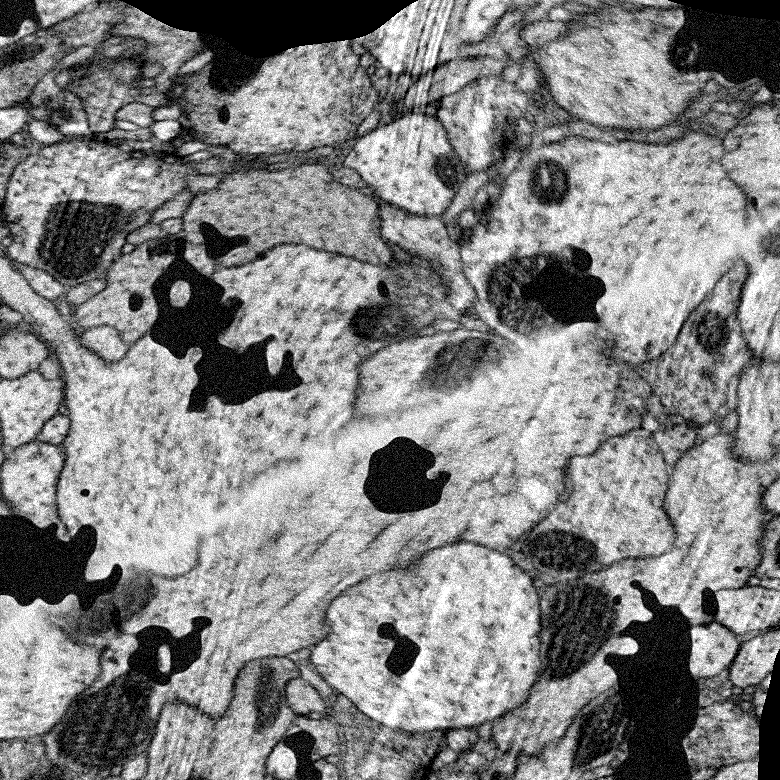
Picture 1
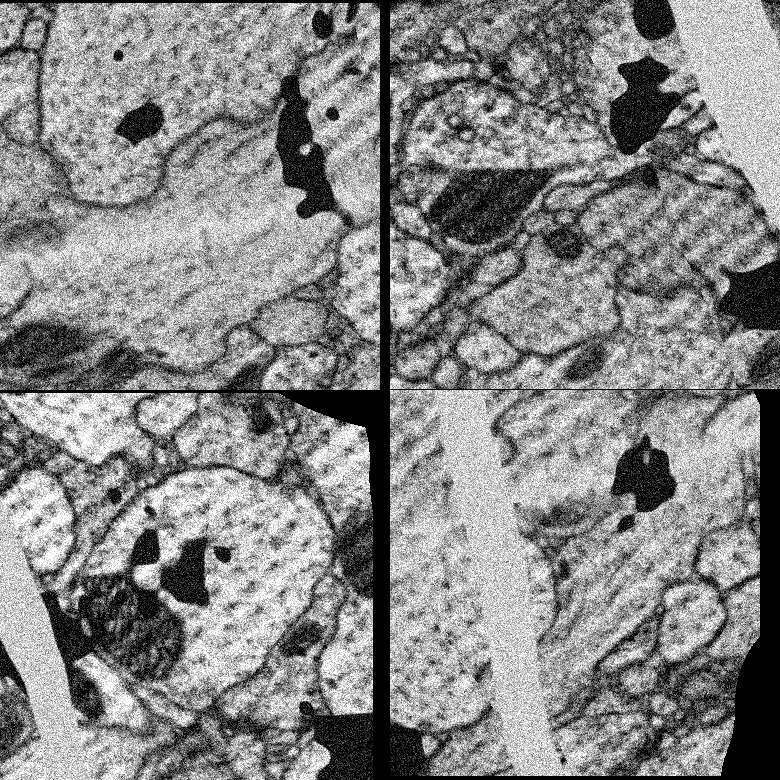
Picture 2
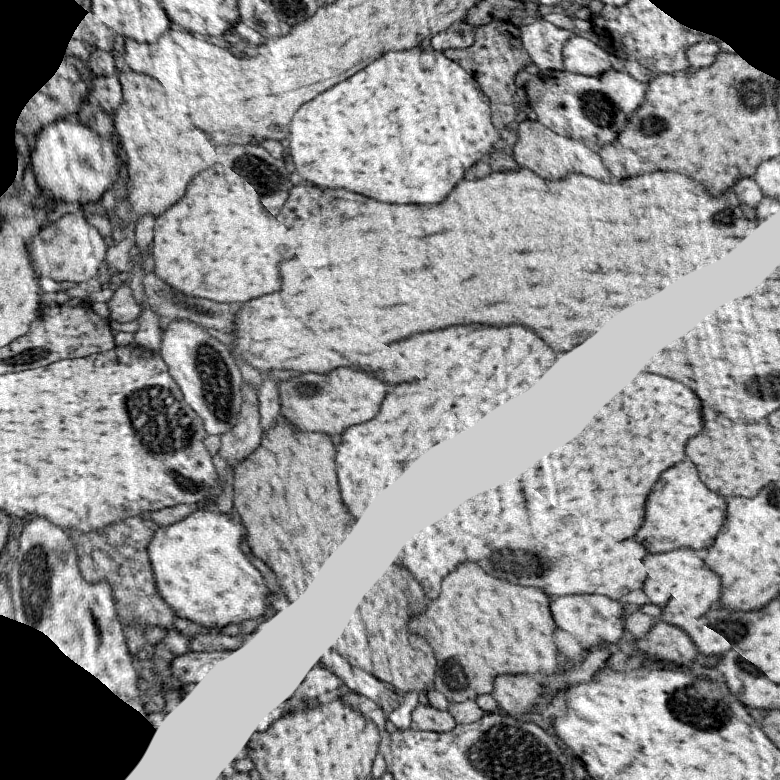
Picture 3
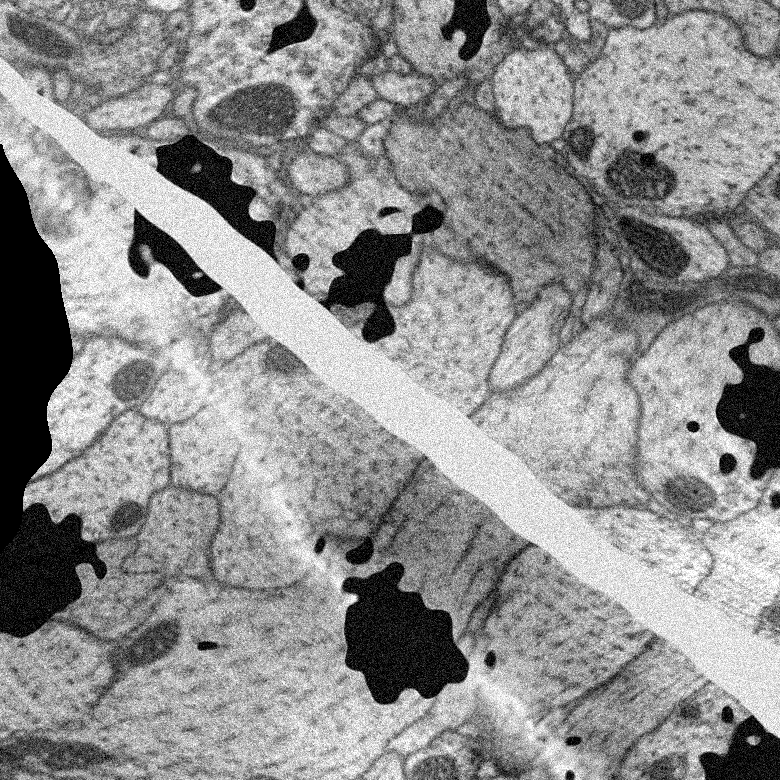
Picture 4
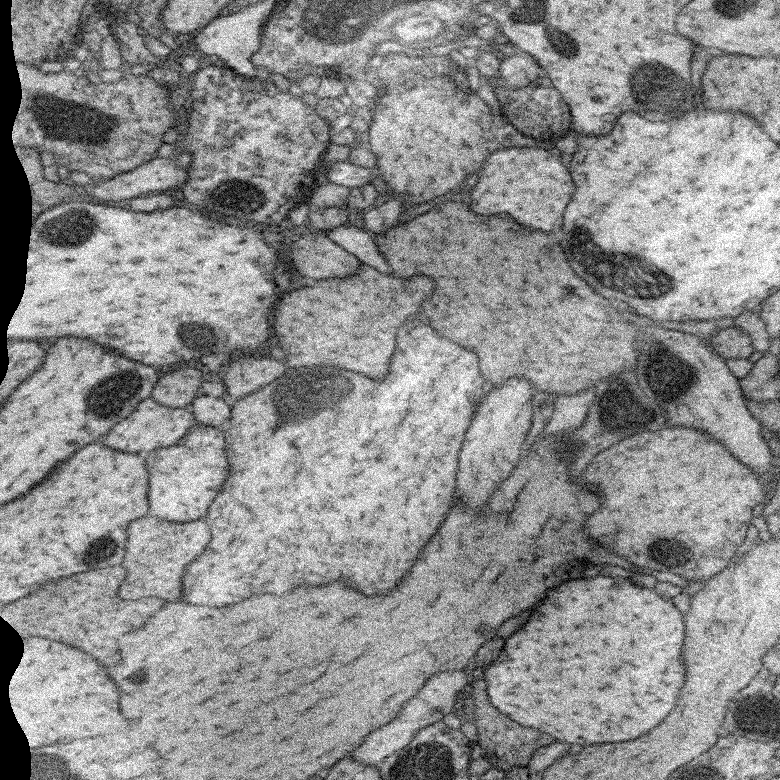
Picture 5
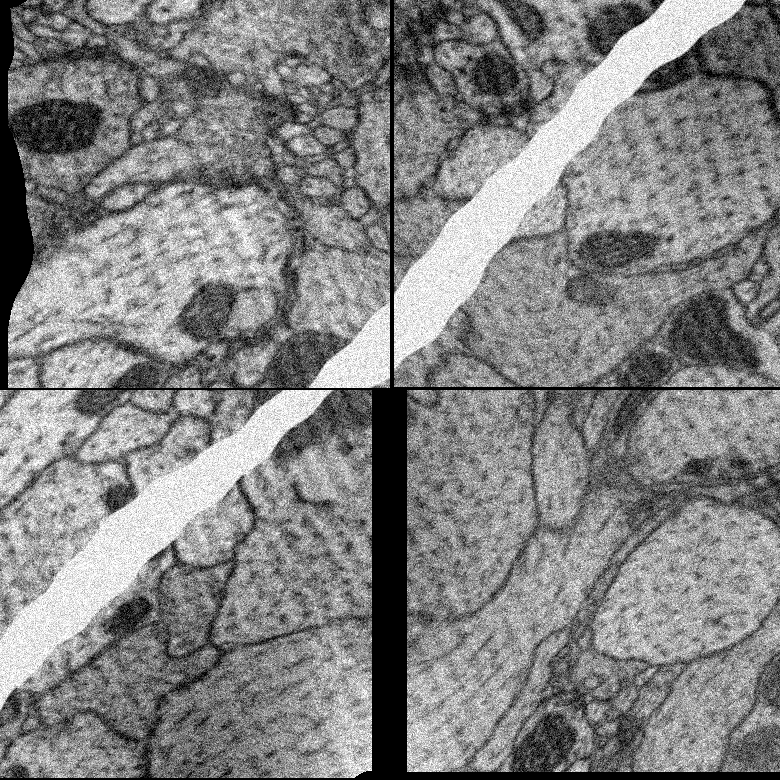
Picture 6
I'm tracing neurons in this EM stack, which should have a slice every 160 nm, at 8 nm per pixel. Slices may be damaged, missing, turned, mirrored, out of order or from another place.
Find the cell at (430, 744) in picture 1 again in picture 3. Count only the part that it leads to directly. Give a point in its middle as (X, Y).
(496, 54)

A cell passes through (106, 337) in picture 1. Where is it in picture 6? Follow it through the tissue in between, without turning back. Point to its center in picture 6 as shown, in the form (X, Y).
(251, 366)

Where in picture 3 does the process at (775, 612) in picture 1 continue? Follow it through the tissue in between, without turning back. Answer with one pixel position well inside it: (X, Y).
(136, 15)

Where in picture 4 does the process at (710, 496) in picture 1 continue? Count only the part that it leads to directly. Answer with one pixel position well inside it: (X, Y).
(757, 550)

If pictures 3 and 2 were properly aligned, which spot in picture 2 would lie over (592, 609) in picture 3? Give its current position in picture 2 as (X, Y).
(494, 369)

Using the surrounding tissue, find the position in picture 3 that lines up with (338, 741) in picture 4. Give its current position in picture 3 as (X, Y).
(676, 214)

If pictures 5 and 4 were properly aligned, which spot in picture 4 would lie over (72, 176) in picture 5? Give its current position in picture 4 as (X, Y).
(81, 111)

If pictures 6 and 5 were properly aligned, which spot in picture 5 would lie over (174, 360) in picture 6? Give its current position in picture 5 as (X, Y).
(175, 366)

